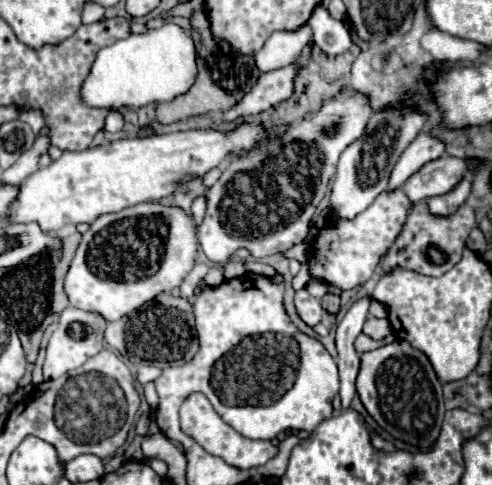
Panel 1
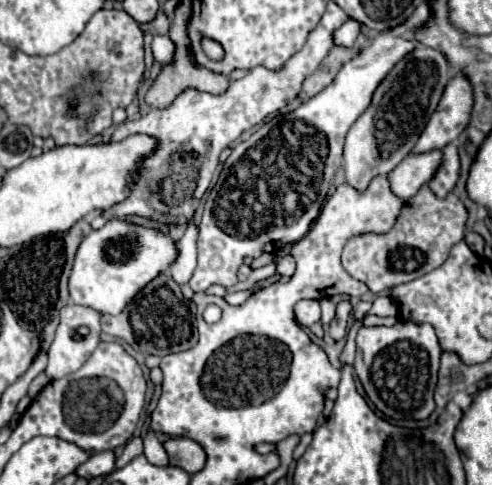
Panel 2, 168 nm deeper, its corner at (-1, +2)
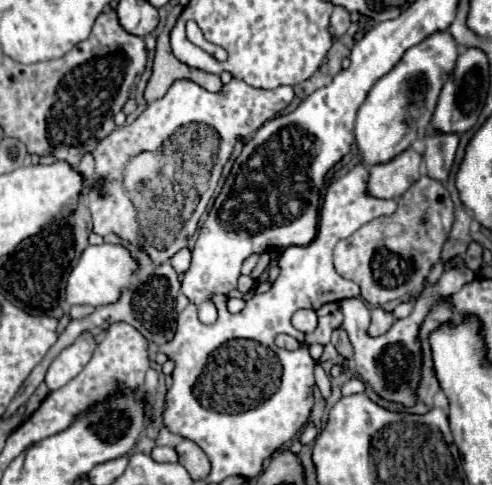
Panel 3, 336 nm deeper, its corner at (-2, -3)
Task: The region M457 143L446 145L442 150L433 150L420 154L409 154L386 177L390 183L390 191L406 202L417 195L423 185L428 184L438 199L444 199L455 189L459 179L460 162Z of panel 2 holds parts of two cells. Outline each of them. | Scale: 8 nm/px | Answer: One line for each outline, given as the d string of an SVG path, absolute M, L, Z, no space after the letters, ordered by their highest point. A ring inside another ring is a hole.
M457 143L446 145L442 149L443 159L437 174L428 183L428 187L438 199L444 199L455 189L459 179L460 160Z
M433 150L420 154L409 154L386 177L390 191L406 202L417 195L423 185L430 183L441 167L442 150Z

